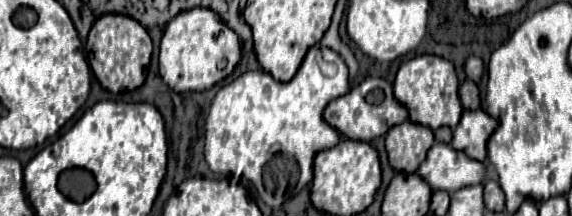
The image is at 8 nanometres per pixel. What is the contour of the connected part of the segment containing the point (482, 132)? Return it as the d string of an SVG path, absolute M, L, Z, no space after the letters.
M483 109L463 111L461 121L453 133L453 149L467 153L475 161L487 159L487 141L497 129L497 121L489 117Z

